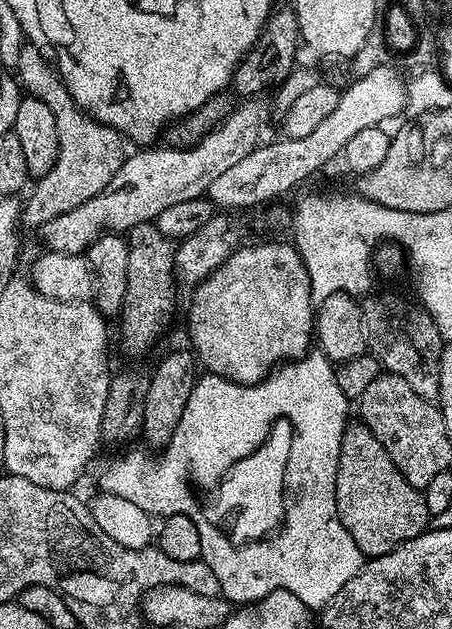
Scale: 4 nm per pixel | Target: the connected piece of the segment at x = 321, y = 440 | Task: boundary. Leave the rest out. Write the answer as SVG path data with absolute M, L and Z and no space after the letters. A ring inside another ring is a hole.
M318 348L309 349L303 357L296 361L287 361L276 366L267 378L259 385L240 386L233 385L229 379L220 375L205 373L197 377L193 384L193 391L186 403L185 412L178 420L177 428L173 433L168 445L155 454L144 450L132 450L121 458L116 458L100 474L101 491L118 496L126 496L126 500L134 500L134 504L144 507L146 513L153 516L167 516L169 514L185 514L198 528L202 536L202 552L200 557L210 569L214 576L218 576L220 594L233 604L251 604L262 600L270 592L275 590L289 590L306 604L313 612L323 611L325 606L342 592L342 588L364 566L366 555L360 551L358 544L354 544L354 536L346 532L342 520L338 516L336 507L336 477L338 476L338 456L342 448L342 436L344 427L349 425L348 406L350 399L338 388L335 380L336 366ZM224 510L230 512L230 516L236 520L236 524L222 524L224 522Z

